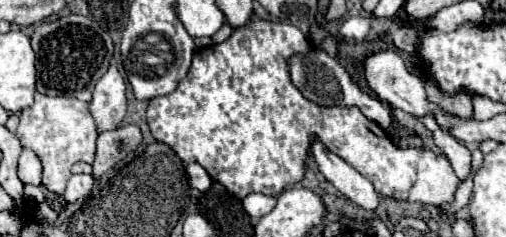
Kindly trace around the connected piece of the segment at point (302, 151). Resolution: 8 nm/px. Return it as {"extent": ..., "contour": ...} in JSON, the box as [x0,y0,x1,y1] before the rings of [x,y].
{"extent":[147,21,461,207],"contour":[[[251,21],[245,27],[235,29],[227,41],[197,49],[191,69],[177,89],[165,97],[153,97],[149,101],[147,125],[155,141],[169,145],[183,163],[197,161],[213,181],[221,183],[237,199],[245,199],[249,193],[277,197],[281,191],[285,191],[285,187],[299,183],[307,171],[305,161],[311,151],[311,141],[317,139],[331,153],[339,155],[363,177],[367,177],[383,197],[435,207],[453,203],[461,181],[447,157],[435,155],[429,149],[399,149],[391,143],[385,131],[371,119],[365,119],[357,107],[319,107],[309,103],[289,83],[287,59],[295,53],[307,53],[309,47],[309,39],[293,25]]]}

